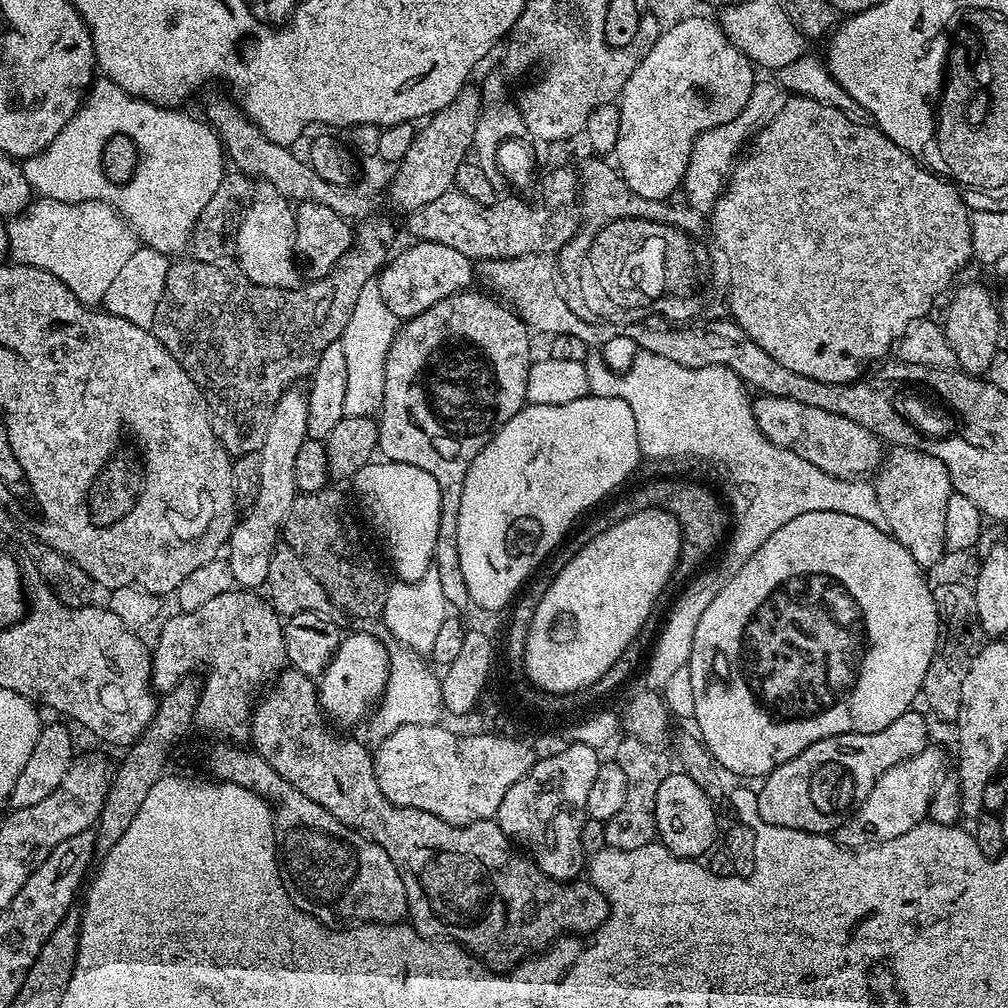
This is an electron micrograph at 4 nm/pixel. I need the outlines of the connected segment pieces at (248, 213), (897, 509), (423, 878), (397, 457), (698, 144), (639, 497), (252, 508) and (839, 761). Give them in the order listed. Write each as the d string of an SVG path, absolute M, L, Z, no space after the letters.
M260 182L251 189L250 199L243 205L242 215L235 225L234 259L242 274L258 286L271 288L295 288L301 283L302 272L298 267L296 247L294 246L295 207L274 186Z
M923 447L887 449L882 463L874 476L878 502L882 502L882 514L886 514L887 531L925 570L931 570L946 556L944 549L946 508L953 494L950 474L938 458L931 456Z
M289 667L275 677L274 683L259 697L258 703L253 707L250 721L250 744L254 751L262 758L266 758L266 762L270 762L270 766L274 766L274 770L278 770L278 774L282 774L282 778L286 782L290 782L290 786L294 786L302 794L306 794L306 798L318 802L318 806L326 806L326 810L330 810L330 814L334 814L334 818L338 818L338 822L342 822L353 828L355 832L367 836L378 846L382 846L382 850L386 850L386 854L390 854L390 862L394 862L394 866L402 878L402 886L406 886L407 919L418 935L463 944L481 964L491 968L493 972L507 973L515 968L517 964L521 964L523 960L529 959L533 954L545 951L549 946L555 944L561 936L568 933L592 934L606 922L608 900L591 882L584 878L577 879L575 882L561 882L550 878L537 864L533 864L527 855L517 851L508 835L496 825L495 819L479 820L473 824L451 824L434 814L426 814L426 810L399 808L391 804L382 794L382 790L378 790L378 778L374 774L374 766L372 765L373 753L369 749L367 752L356 740L339 740L338 737L332 736L332 732L328 727L330 727L329 721L320 707L317 681L313 677L302 674L297 668Z
M476 291L450 294L448 298L434 302L430 310L422 310L422 314L411 316L399 325L386 354L386 390L378 413L379 455L385 460L418 466L418 470L426 470L426 474L438 482L440 521L432 563L438 574L438 583L442 585L442 594L446 594L452 606L469 603L468 583L462 575L462 562L458 558L458 510L462 506L462 486L466 486L470 462L474 462L496 431L525 407L526 378L534 359L533 337L528 325L507 303Z
M764 78L757 79L746 106L742 106L742 114L738 114L738 118L730 122L722 122L722 126L714 126L706 130L694 142L694 150L690 150L690 162L686 166L682 185L687 207L693 208L695 212L711 213L712 207L724 193L724 185L728 183L732 169L738 163L738 157L745 151L746 145L773 111L772 99L775 98L776 92L778 93L778 88L773 81L772 84Z
M656 480L653 482L653 484L644 484L640 488L640 492L632 492L629 494L628 497L625 498L624 501L621 502L620 508L621 513L624 514L631 514L633 512L641 512L644 508L655 508L655 507L661 507L664 509L665 512L671 512L673 516L676 517L677 520L680 521L680 530L682 533L682 539L680 541L680 563L678 565L678 576L681 576L681 581L687 582L692 579L693 576L697 575L705 567L704 559L707 558L708 555L711 554L712 551L715 550L716 547L721 547L722 541L725 539L726 536L726 508L725 505L722 503L721 497L720 500L718 497L715 496L714 493L711 492L708 488L703 488L700 484L691 484L688 480Z
M303 387L287 388L274 406L266 426L266 438L260 447L260 485L258 494L247 505L248 513L237 519L236 525L226 545L226 559L230 566L233 585L244 590L260 590L267 585L270 574L270 558L282 536L284 520L294 506L298 489L295 484L294 462L304 440L308 439L306 430L306 406L308 394Z
M909 710L894 718L890 726L877 732L838 734L806 746L802 754L790 758L790 762L782 762L782 766L778 766L763 777L761 784L764 785L759 785L756 793L761 821L774 826L786 826L790 830L806 830L821 834L835 833L837 826L843 824L859 808L860 803L870 794L870 790L874 790L874 782L878 782L878 778L882 778L882 774L890 770L890 766L898 766L898 762L929 747L928 723L930 723L929 717Z

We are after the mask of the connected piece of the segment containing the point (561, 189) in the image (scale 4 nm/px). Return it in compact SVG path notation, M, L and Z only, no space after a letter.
M556 168L540 184L540 197L527 204L516 196L497 199L494 204L479 204L474 198L455 190L426 202L407 217L408 228L416 240L438 242L442 246L454 246L474 262L501 260L526 254L552 254L564 243L565 237L552 233L552 212L560 216L578 200L574 187L574 172L568 168Z

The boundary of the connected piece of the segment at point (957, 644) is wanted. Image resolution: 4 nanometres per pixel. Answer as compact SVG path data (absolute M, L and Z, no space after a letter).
M948 580L945 584L936 584L932 597L940 615L942 639L936 645L936 653L930 662L930 670L926 670L923 692L932 707L935 719L954 722L958 718L958 710L962 706L962 682L966 678L966 670L970 670L972 660L982 644L980 619L978 618L978 602L975 591L956 580Z

